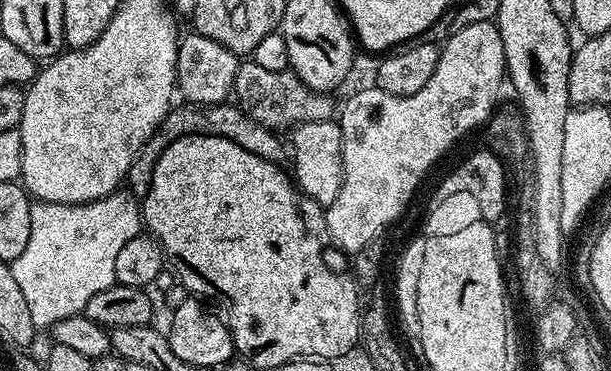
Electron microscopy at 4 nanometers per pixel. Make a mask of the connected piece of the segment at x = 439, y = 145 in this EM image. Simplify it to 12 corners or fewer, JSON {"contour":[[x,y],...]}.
{"contour":[[493,21],[453,29],[427,87],[340,106],[345,189],[358,248],[400,222],[433,158],[498,108]]}

